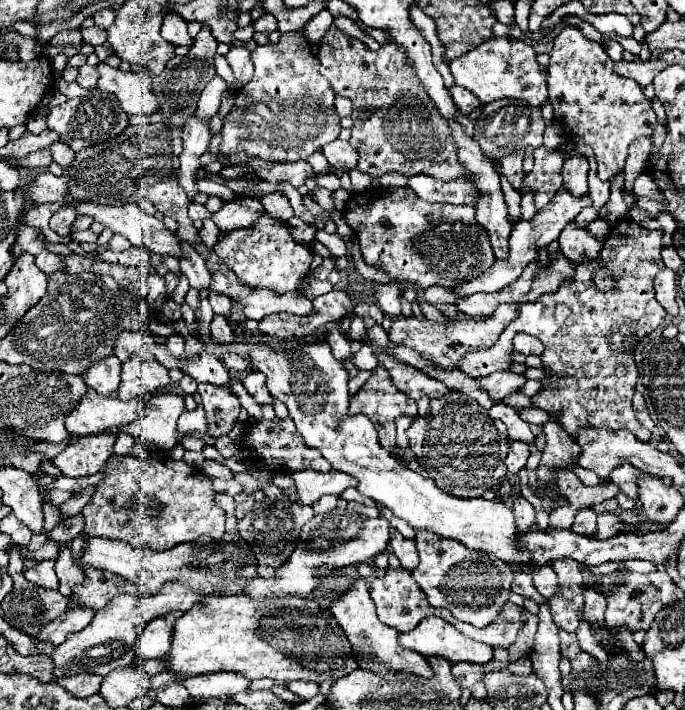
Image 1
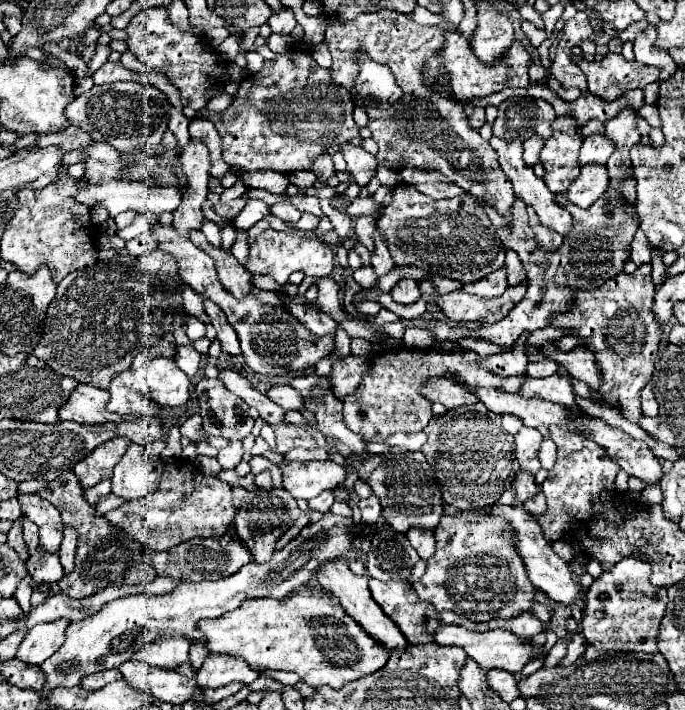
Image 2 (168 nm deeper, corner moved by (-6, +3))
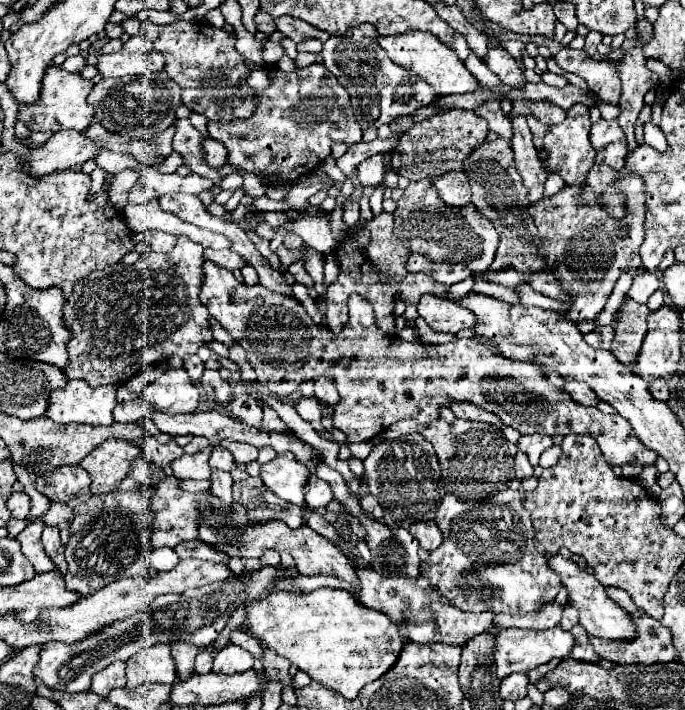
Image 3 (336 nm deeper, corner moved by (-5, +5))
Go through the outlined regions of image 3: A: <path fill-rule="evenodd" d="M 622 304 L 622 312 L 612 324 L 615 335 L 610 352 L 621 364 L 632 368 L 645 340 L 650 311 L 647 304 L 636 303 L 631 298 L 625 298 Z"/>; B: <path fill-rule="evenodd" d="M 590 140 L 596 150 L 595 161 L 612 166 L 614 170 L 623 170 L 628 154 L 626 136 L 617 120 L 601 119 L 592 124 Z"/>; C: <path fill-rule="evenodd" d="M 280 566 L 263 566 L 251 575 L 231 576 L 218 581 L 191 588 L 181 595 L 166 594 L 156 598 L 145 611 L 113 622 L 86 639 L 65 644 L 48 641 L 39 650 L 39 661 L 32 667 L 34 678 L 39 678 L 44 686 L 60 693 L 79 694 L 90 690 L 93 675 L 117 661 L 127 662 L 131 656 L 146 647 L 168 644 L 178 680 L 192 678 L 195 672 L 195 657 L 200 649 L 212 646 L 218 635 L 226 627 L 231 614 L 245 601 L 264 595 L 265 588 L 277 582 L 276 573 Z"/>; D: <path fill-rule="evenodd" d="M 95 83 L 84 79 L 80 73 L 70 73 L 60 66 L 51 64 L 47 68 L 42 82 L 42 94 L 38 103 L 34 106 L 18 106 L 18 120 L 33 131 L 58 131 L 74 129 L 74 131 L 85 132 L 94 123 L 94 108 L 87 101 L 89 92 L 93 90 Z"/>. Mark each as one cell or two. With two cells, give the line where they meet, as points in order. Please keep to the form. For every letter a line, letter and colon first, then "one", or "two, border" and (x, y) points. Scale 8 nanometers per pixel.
A: one
B: two, border (625, 138), (609, 142), (596, 151)
C: two, border (168, 644), (173, 641), (184, 640), (196, 644), (200, 648)
D: one

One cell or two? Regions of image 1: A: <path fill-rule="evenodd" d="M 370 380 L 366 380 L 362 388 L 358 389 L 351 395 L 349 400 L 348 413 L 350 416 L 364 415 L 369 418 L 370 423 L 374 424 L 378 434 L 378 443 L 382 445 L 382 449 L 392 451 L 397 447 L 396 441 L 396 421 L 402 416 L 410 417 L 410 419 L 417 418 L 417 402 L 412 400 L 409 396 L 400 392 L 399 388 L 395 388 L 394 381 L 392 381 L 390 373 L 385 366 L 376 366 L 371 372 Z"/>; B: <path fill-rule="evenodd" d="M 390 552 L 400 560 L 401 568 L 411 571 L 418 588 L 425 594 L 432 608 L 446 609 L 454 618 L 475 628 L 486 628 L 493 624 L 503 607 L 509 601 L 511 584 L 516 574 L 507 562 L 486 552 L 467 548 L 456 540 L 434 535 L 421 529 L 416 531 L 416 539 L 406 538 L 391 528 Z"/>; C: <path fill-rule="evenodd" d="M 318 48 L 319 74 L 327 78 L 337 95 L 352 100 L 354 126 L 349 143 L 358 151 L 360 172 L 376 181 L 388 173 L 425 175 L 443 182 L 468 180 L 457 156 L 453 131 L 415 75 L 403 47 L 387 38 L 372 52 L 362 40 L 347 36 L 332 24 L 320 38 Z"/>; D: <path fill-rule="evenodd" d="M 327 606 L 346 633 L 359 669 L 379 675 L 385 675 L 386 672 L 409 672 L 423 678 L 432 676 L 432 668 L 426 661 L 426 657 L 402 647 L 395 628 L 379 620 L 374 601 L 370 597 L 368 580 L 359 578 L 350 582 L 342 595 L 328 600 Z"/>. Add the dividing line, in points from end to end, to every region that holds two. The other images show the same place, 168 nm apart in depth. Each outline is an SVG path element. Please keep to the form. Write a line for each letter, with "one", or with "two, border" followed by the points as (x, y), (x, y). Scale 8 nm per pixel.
A: one
B: two, border (415, 540), (418, 563), (411, 571)
C: one
D: one

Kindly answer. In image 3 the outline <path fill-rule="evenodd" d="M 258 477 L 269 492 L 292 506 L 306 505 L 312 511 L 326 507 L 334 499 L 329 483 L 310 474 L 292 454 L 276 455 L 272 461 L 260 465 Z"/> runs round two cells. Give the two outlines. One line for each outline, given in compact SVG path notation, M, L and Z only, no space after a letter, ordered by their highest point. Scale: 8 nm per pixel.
M292 454L276 455L272 461L260 465L258 477L269 492L292 506L302 507L305 502L304 484L310 472L294 459Z
M310 474L306 484L304 484L304 498L304 505L311 508L311 511L326 507L325 505L334 499L329 483L319 479L314 474Z

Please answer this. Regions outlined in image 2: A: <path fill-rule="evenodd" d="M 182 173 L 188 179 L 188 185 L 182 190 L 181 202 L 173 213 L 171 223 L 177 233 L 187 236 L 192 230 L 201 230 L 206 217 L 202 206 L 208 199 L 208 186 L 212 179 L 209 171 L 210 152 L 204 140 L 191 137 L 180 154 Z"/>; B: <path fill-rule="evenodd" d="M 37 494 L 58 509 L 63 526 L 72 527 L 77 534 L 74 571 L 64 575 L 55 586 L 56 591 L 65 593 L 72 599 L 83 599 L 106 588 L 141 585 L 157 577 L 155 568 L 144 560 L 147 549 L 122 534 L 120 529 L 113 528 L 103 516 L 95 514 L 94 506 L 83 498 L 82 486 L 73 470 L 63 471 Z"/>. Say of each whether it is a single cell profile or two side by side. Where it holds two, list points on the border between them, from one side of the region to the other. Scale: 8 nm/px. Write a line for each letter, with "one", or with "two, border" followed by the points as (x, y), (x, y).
A: one
B: one

